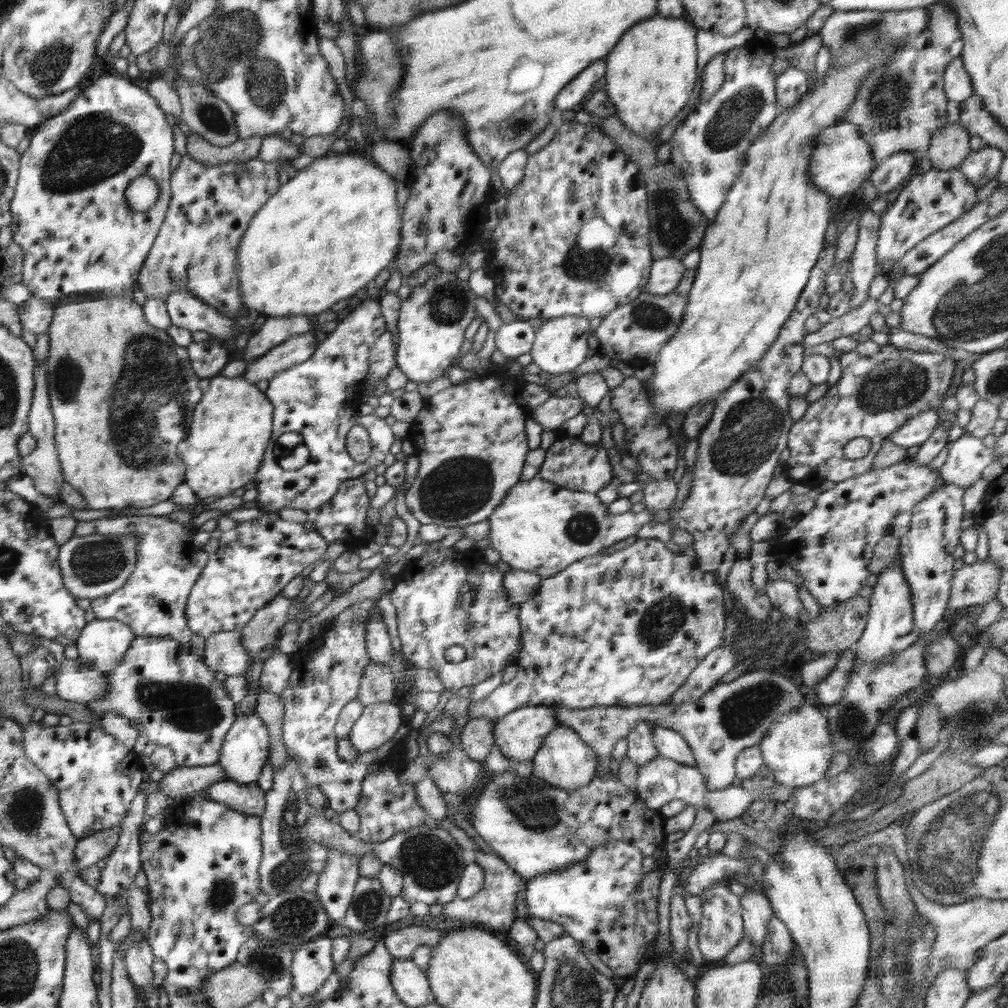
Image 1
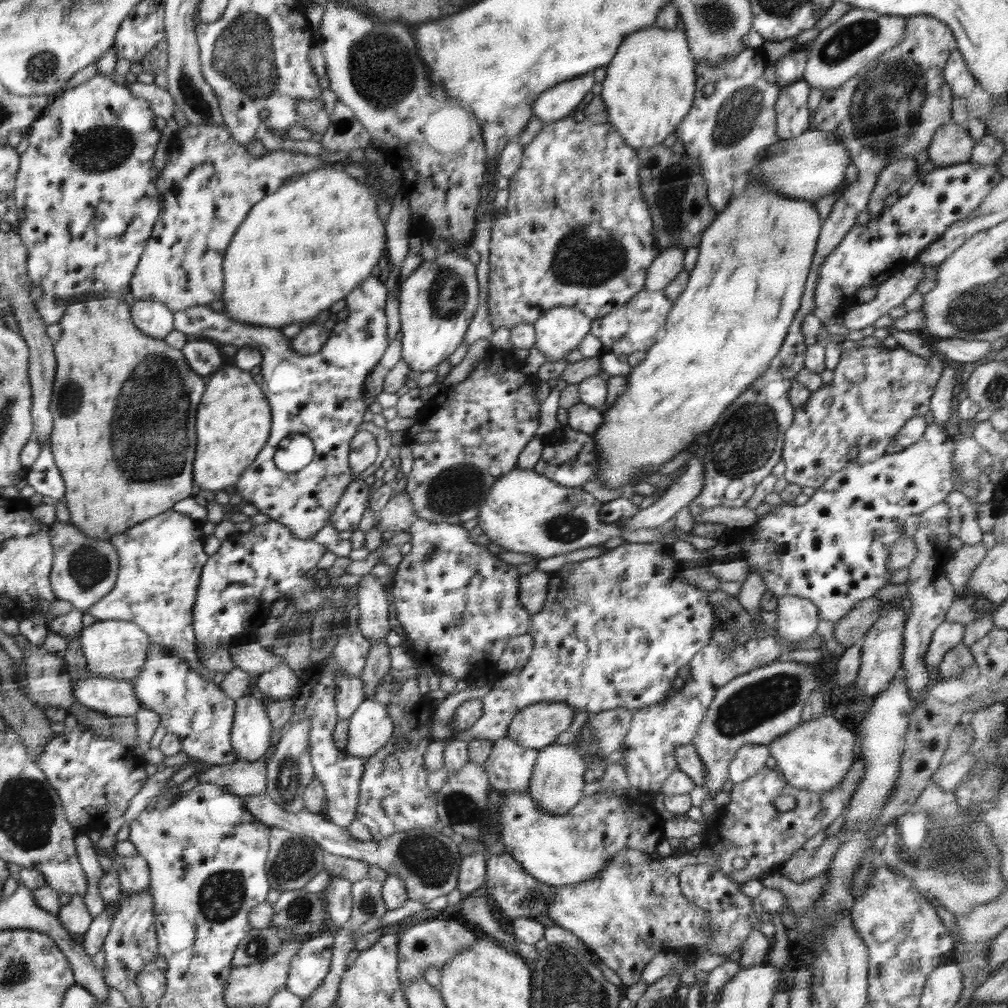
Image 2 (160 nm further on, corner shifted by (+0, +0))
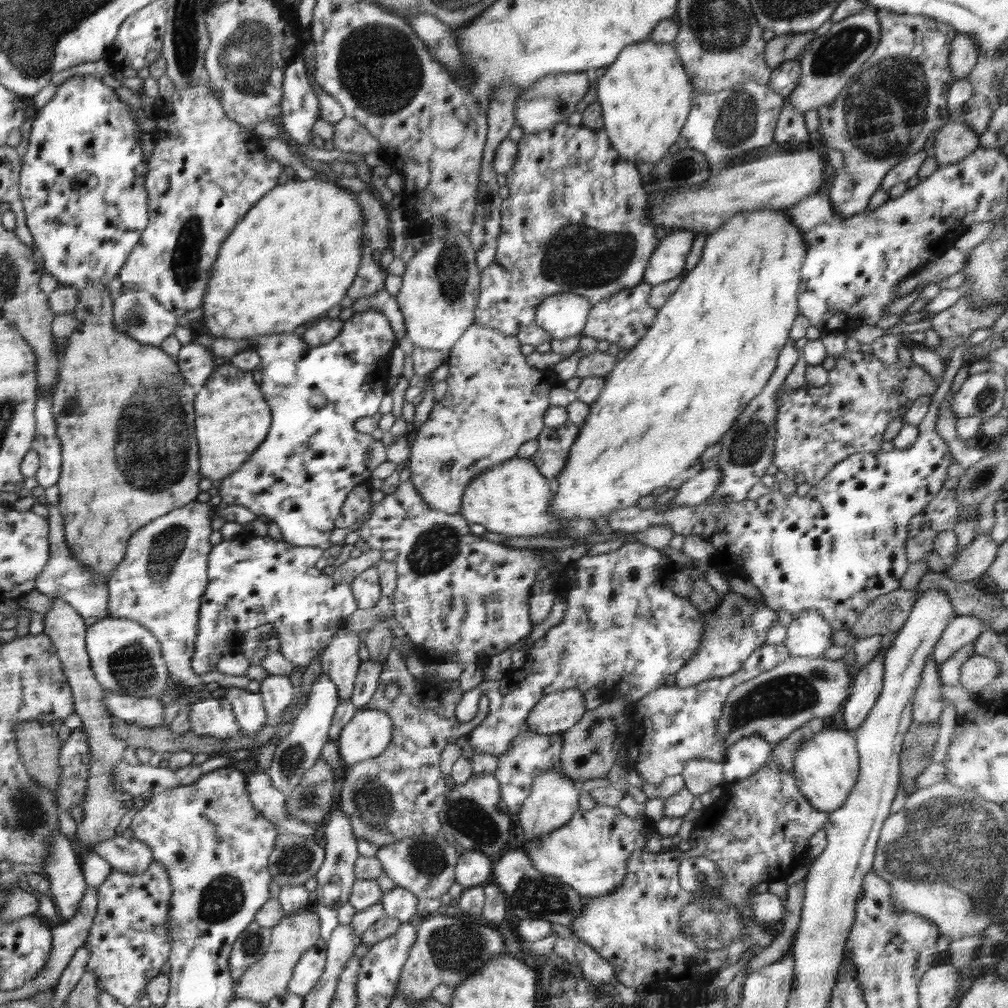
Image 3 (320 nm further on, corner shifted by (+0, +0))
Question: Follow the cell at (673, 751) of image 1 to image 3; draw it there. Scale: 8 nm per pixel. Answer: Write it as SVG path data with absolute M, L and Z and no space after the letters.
M693 758L683 768L681 776L684 778L685 789L699 797L721 785L723 779L722 762L707 758Z

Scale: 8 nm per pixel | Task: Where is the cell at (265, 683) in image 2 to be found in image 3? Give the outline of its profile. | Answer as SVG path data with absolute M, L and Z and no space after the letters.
M269 675L260 684L267 724L274 725L282 713L290 706L294 696L294 686L288 676Z

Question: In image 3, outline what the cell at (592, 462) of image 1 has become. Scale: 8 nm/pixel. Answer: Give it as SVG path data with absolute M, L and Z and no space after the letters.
M568 420L563 425L557 427L546 425L541 430L535 438L538 442L538 450L530 458L539 467L540 474L554 479L562 472L579 432L580 427Z

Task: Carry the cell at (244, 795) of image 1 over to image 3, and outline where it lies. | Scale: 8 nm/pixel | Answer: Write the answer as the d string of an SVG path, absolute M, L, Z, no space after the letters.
M415 834L395 842L380 846L376 857L381 862L386 873L398 887L404 887L413 892L418 899L439 898L446 894L455 882L455 864L458 852L445 837L439 834Z

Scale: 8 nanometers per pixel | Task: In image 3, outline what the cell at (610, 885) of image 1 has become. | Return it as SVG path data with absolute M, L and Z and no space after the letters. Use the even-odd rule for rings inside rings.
M765 763L760 770L743 780L727 784L723 795L708 808L710 822L699 821L693 824L689 842L691 848L681 852L676 846L660 853L648 852L645 848L635 850L627 860L627 873L622 884L605 896L585 897L585 906L579 918L575 918L570 929L575 937L589 944L614 969L616 978L624 986L647 987L648 993L657 992L658 980L686 978L688 982L664 982L668 992L697 990L702 980L707 983L720 968L736 964L744 952L768 948L775 934L758 926L751 915L751 893L760 882L786 880L795 870L796 864L805 855L808 840L815 832L822 830L829 813L816 810L808 799L800 793L796 780L790 772L784 772L777 765ZM687 856L703 856L717 864L722 882L708 892L690 893L681 888L678 869Z

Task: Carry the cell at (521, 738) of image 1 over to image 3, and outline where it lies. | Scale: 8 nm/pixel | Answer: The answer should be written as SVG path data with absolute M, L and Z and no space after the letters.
M562 690L548 694L528 714L525 730L541 735L564 734L587 712L583 692Z

